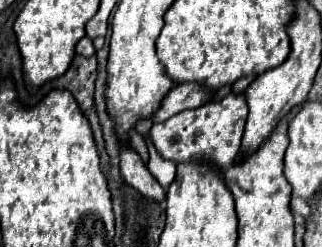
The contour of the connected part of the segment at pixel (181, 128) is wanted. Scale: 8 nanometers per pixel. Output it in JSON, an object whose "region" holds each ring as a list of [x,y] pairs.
{"region":[[[229,93],[221,101],[213,101],[207,105],[201,105],[197,109],[177,113],[163,123],[153,123],[153,127],[149,129],[149,139],[155,145],[157,153],[163,159],[173,161],[175,165],[207,163],[223,173],[239,155],[245,121],[247,121],[247,101],[245,101],[243,93],[239,93],[239,95]]]}

